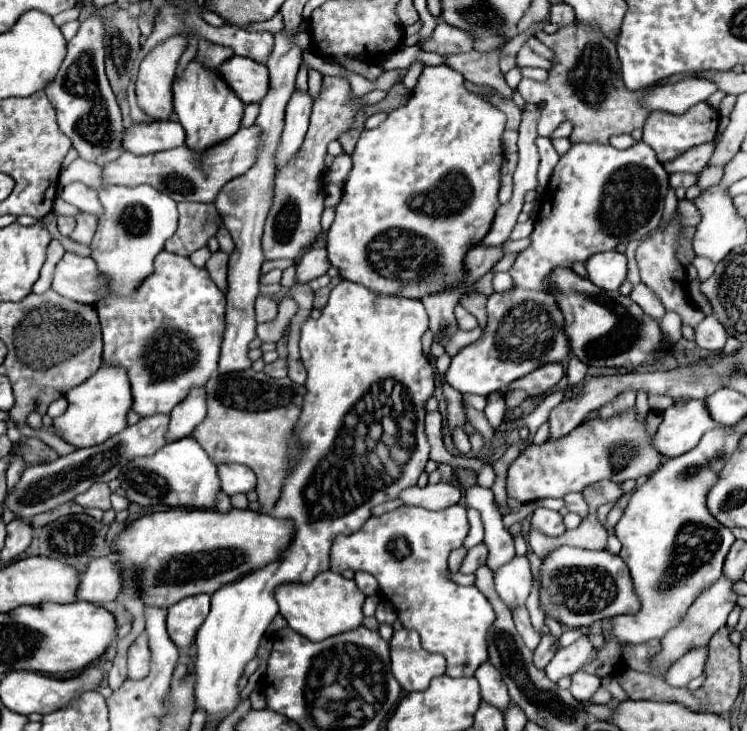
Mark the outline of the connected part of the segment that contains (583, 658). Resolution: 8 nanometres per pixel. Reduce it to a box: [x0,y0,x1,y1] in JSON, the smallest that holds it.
[545,636,593,680]

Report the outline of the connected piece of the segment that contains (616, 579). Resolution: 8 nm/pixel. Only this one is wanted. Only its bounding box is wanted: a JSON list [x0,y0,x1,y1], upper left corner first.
[539,546,639,628]

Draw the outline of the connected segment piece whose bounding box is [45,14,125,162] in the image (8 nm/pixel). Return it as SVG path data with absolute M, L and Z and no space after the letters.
M93 14L89 20L81 24L75 38L67 42L67 56L53 84L45 88L49 102L55 106L57 124L61 132L71 138L73 148L79 152L79 156L89 162L95 162L95 158L109 148L121 150L121 134L125 130L121 122L119 104L105 76L103 36L103 20Z

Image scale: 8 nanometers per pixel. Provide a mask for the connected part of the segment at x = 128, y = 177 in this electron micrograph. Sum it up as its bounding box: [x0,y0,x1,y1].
[101,124,261,202]

